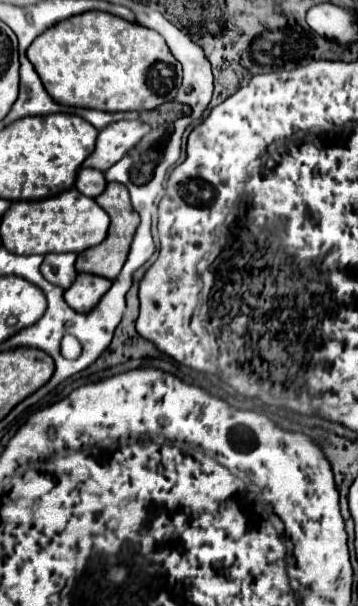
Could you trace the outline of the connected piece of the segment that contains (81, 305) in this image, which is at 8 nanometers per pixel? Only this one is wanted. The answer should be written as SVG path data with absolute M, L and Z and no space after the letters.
M79 273L75 283L65 291L65 301L77 313L89 313L109 291L111 281L91 273Z

